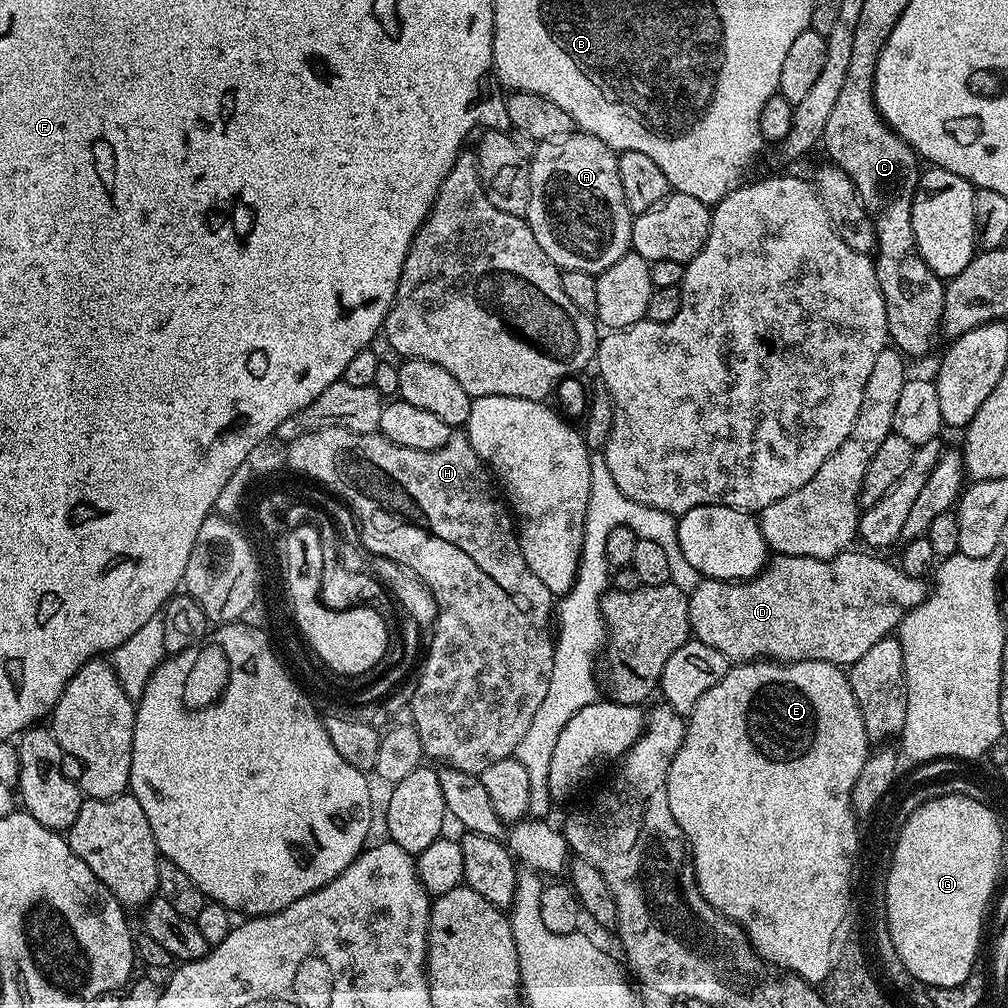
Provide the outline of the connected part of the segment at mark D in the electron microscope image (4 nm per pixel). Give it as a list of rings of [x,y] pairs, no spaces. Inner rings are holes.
[[[845,550],[836,556],[831,556],[829,560],[810,558],[809,556],[781,556],[776,554],[764,565],[764,571],[759,572],[757,576],[753,576],[751,580],[701,579],[699,586],[694,591],[687,593],[688,627],[691,635],[695,639],[706,642],[706,646],[714,646],[714,650],[721,652],[729,662],[775,660],[777,662],[793,664],[794,662],[802,662],[803,660],[821,660],[822,662],[830,662],[831,664],[841,666],[850,666],[854,662],[858,662],[858,658],[862,658],[862,654],[866,654],[866,650],[870,650],[870,646],[874,646],[874,642],[893,635],[899,629],[902,618],[907,612],[914,610],[914,606],[918,606],[928,597],[930,588],[927,583],[924,585],[925,581],[921,577],[906,574],[893,561],[891,564],[890,561],[883,560],[880,557],[883,555],[873,554],[868,550],[863,550],[864,552],[852,551]]]

